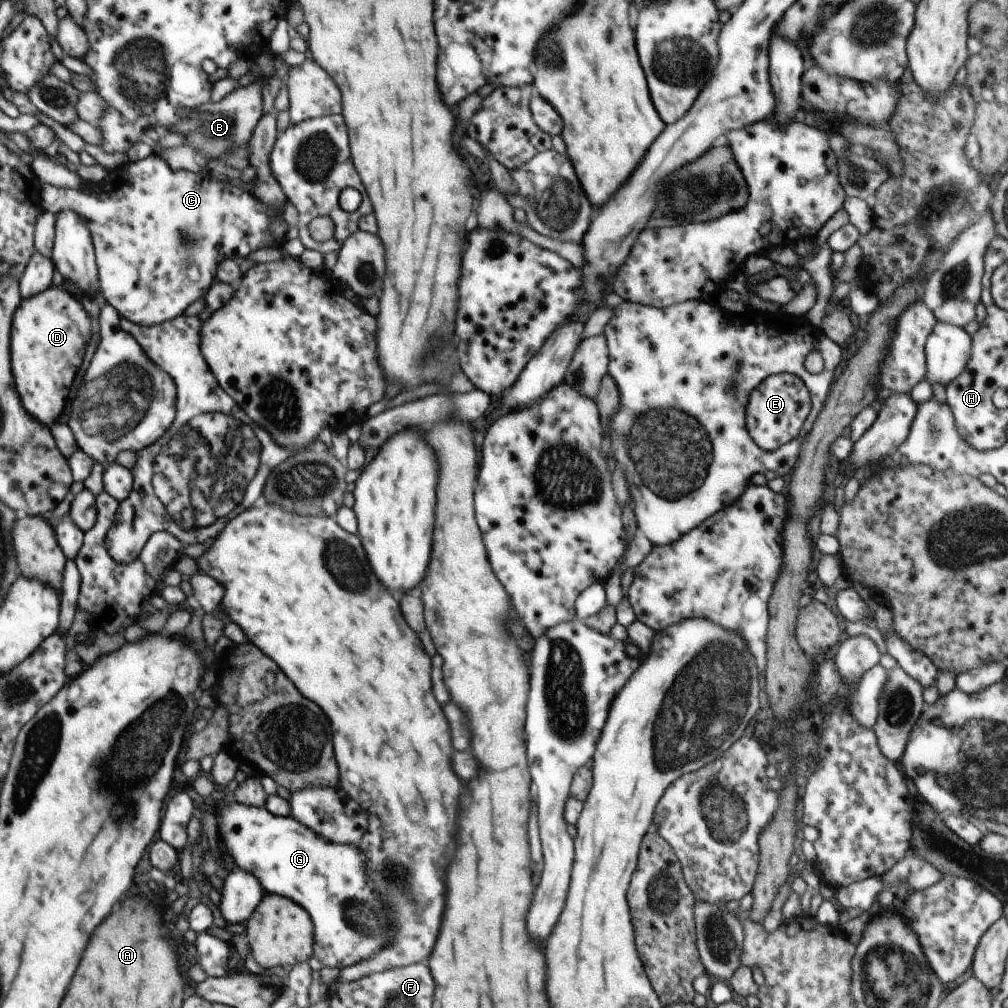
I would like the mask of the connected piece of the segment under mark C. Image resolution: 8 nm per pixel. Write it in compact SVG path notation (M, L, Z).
M154 153L135 162L129 161L115 172L109 173L102 182L90 185L88 188L69 189L42 183L42 199L44 209L54 213L56 216L58 216L61 211L72 211L74 214L77 214L82 221L85 220L95 250L95 261L97 262L97 269L99 272L101 293L106 302L111 304L114 308L117 308L122 318L145 327L154 327L168 322L172 320L172 318L176 319L180 314L184 314L184 310L186 310L192 302L203 298L208 290L210 290L213 280L217 279L217 268L225 258L231 258L236 262L240 262L240 260L246 258L250 252L254 252L260 248L281 246L287 240L286 234L289 229L286 222L282 219L282 216L272 213L265 204L262 204L252 193L245 191L244 188L234 187L228 184L226 180L224 182L217 181L208 173L208 168L204 168L204 172L202 173L173 169L167 161L162 160L158 155L154 155Z

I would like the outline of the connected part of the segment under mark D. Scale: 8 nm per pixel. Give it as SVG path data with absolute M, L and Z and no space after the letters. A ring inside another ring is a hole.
M52 286L36 296L23 299L20 308L15 312L11 331L11 368L16 370L16 388L27 411L48 428L54 425L64 410L64 402L76 378L76 370L82 364L88 340L90 340L88 314L82 308L82 304L62 287Z

